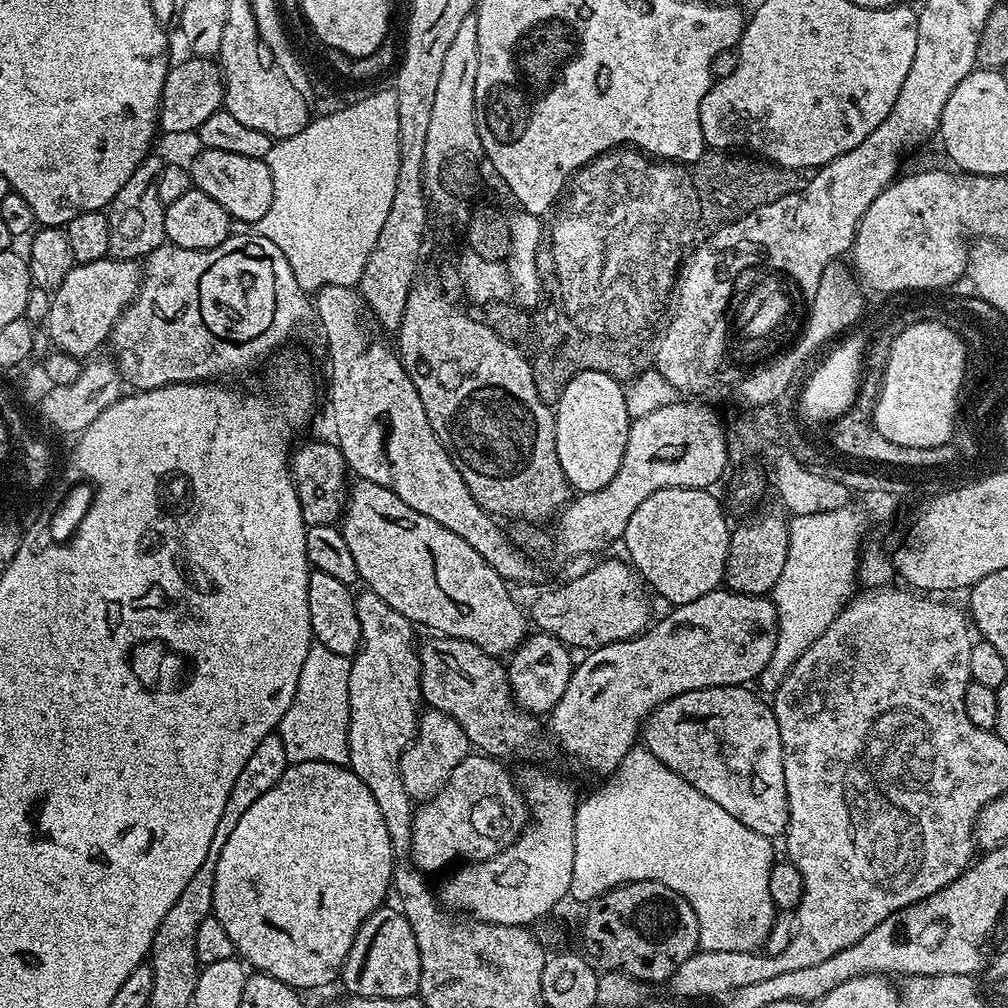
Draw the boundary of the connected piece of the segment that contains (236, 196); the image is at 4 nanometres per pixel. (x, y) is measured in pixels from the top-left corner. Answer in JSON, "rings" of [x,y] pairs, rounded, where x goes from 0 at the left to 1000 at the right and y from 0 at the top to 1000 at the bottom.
{"rings":[[[202,147],[199,152],[199,155],[188,163],[191,184],[198,189],[208,192],[208,196],[212,196],[212,200],[216,200],[226,209],[226,213],[231,219],[239,218],[242,221],[239,223],[253,224],[256,216],[260,216],[260,212],[264,212],[264,208],[268,208],[268,200],[272,200],[272,177],[268,177],[268,165],[265,158],[244,157],[211,147]]]}

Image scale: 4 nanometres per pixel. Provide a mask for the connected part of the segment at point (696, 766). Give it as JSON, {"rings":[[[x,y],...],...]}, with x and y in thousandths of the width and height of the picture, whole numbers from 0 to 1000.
{"rings":[[[708,681],[673,688],[659,698],[654,698],[644,708],[643,713],[637,719],[637,738],[638,741],[645,744],[645,748],[649,748],[649,752],[653,752],[653,756],[657,756],[665,764],[672,766],[678,774],[685,776],[685,780],[688,780],[688,784],[700,788],[700,792],[704,792],[704,796],[712,796],[712,800],[716,800],[716,804],[720,804],[720,808],[728,808],[728,812],[732,812],[732,815],[736,815],[736,819],[744,819],[744,823],[748,823],[748,827],[774,831],[782,824],[782,793],[780,792],[780,768],[776,752],[776,732],[772,728],[772,716],[766,707],[765,697],[761,693],[755,692],[749,686],[746,688],[746,685],[742,681]]]}

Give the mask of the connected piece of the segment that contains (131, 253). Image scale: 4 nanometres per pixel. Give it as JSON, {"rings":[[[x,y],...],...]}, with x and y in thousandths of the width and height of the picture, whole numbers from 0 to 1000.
{"rings":[[[148,153],[145,158],[129,173],[125,185],[117,188],[111,201],[105,207],[109,220],[109,244],[107,254],[113,258],[142,259],[153,247],[164,241],[163,208],[165,203],[161,196],[157,196],[157,177],[161,173],[165,159],[164,156]]]}

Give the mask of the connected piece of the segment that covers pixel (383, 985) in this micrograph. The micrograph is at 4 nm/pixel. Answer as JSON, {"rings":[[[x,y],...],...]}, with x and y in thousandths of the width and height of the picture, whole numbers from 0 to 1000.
{"rings":[[[378,899],[359,915],[339,961],[339,973],[351,988],[403,990],[417,982],[417,947],[411,923],[396,900]]]}

